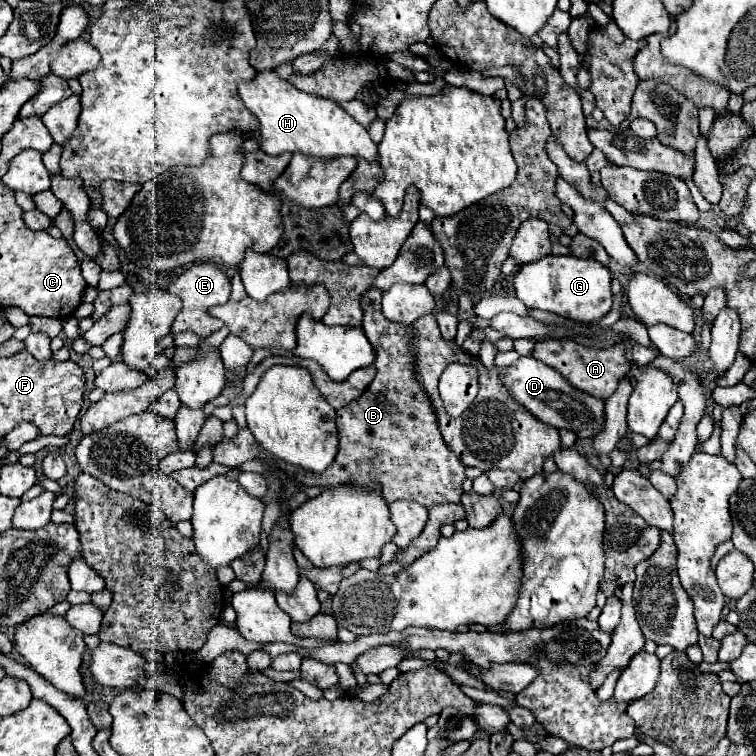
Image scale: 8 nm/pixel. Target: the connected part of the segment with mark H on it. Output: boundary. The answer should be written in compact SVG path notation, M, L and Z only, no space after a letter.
M258 72L254 80L240 82L238 94L246 108L260 120L260 148L266 154L278 156L282 152L302 152L318 158L358 156L366 160L374 160L378 156L378 148L370 140L368 130L360 126L348 112L344 112L334 100L302 92L290 82L278 78L276 72Z

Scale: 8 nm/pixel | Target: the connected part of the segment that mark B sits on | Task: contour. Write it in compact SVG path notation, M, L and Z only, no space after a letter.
M370 288L362 296L362 328L370 340L370 344L376 350L376 378L372 384L360 394L360 398L352 400L352 404L346 404L344 408L338 410L338 432L340 432L340 454L336 454L336 462L332 462L332 468L328 472L304 472L304 468L292 468L290 464L284 464L282 460L272 458L272 454L260 450L260 444L256 444L256 438L248 428L240 428L234 438L224 438L220 444L214 448L214 462L228 466L228 468L238 468L240 464L256 458L266 458L276 462L288 476L294 474L298 482L304 486L320 486L320 488L334 488L340 482L350 482L358 486L374 486L378 484L382 488L384 500L390 504L394 500L414 500L426 508L434 504L458 504L462 496L462 482L466 480L464 470L466 466L460 464L456 454L444 444L440 430L438 430L438 420L436 414L432 412L430 400L424 396L424 388L416 384L416 366L412 364L412 336L408 336L408 326L404 324L392 324L380 310L380 298L382 292L378 288Z

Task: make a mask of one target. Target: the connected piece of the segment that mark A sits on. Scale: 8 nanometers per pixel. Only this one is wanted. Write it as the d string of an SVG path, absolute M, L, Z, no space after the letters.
M540 340L536 342L532 356L558 370L578 390L588 392L596 398L610 398L620 378L632 368L630 360L626 358L626 346L622 342L610 348L596 348L596 346L582 346L576 340Z

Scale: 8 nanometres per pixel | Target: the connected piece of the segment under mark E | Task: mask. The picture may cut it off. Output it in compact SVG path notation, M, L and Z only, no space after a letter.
M202 262L202 264L194 264L190 266L182 276L178 276L178 280L168 288L172 294L178 294L184 302L182 312L176 316L174 324L172 324L172 334L178 332L186 332L192 330L198 336L210 336L212 332L220 330L224 326L222 320L216 320L212 316L208 316L208 310L216 304L224 304L230 298L230 278L224 270L218 268L216 262Z

